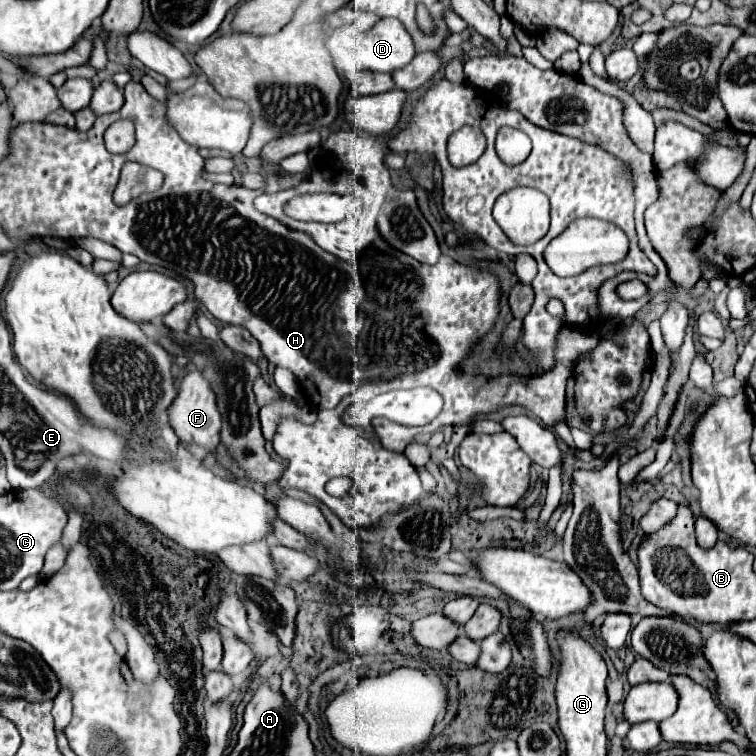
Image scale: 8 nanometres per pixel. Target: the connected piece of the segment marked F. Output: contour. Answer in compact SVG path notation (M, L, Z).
M197 369L189 371L181 379L179 393L169 405L169 425L173 427L173 431L181 441L195 441L215 451L219 443L219 431L221 431L221 413L217 407L217 395L213 395L213 389L209 387L209 381L201 375L201 371Z

